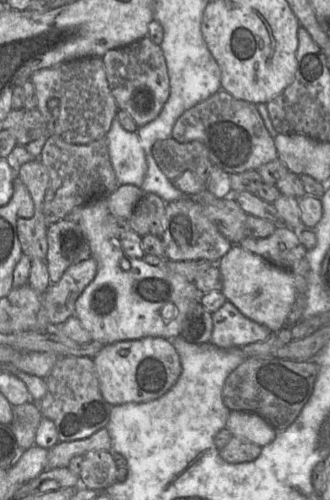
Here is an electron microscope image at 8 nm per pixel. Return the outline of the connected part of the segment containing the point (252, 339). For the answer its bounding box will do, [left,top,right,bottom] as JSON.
[210,300,273,349]

